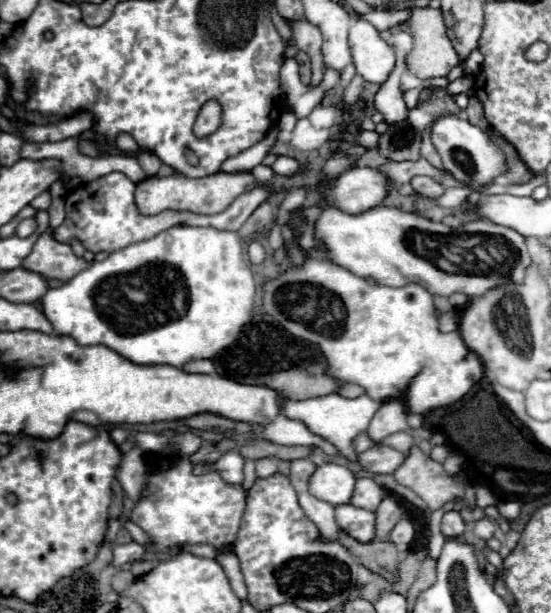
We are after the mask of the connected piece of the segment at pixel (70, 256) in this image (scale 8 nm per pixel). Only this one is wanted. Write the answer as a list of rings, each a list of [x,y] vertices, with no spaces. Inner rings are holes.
[[[48,228],[34,244],[32,252],[22,262],[24,270],[38,272],[50,280],[68,282],[78,272],[86,270],[92,262],[76,256],[70,244],[54,240],[54,228]]]

